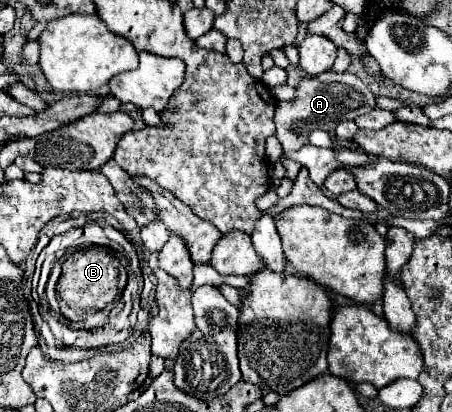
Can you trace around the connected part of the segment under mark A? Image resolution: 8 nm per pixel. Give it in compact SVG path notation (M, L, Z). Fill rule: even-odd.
M327 71L315 77L303 77L297 83L297 97L293 101L281 101L275 111L275 137L283 145L285 153L295 153L309 143L313 129L325 129L331 135L335 127L345 119L355 119L369 113L375 107L375 95L357 75Z

